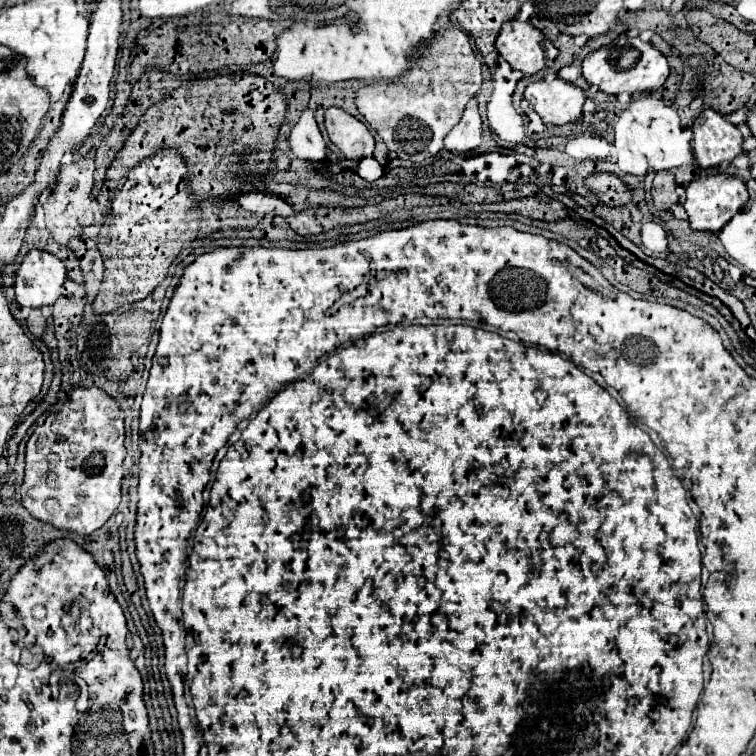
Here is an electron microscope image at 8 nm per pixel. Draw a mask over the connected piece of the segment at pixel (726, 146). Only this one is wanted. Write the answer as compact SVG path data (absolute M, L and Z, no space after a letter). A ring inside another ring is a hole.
M710 108L694 120L692 132L692 150L696 156L696 164L702 170L720 166L722 162L730 162L732 158L742 154L740 130L730 124L722 114Z

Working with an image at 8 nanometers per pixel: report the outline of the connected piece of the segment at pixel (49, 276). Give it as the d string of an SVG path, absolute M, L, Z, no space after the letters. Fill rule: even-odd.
M30 250L14 276L16 302L24 308L54 304L66 280L64 262L44 250Z

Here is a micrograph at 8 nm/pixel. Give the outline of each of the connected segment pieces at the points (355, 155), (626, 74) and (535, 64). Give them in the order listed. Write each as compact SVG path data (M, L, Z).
M328 108L324 114L324 124L330 142L350 160L360 160L364 156L372 156L374 138L368 126L356 120L352 114L340 108Z
M620 34L612 44L598 48L596 52L590 52L582 62L582 76L588 84L598 86L606 94L634 94L634 92L650 92L658 90L666 78L668 78L668 62L666 58L650 44L642 42L638 36Z
M506 22L496 40L496 50L512 70L520 70L526 76L532 76L546 66L544 36L530 22Z

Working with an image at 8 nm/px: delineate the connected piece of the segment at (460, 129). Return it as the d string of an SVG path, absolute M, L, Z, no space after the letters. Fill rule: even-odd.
M472 98L464 110L462 120L444 138L444 146L454 154L464 154L476 150L480 142L482 142L482 118L478 114L478 100Z

